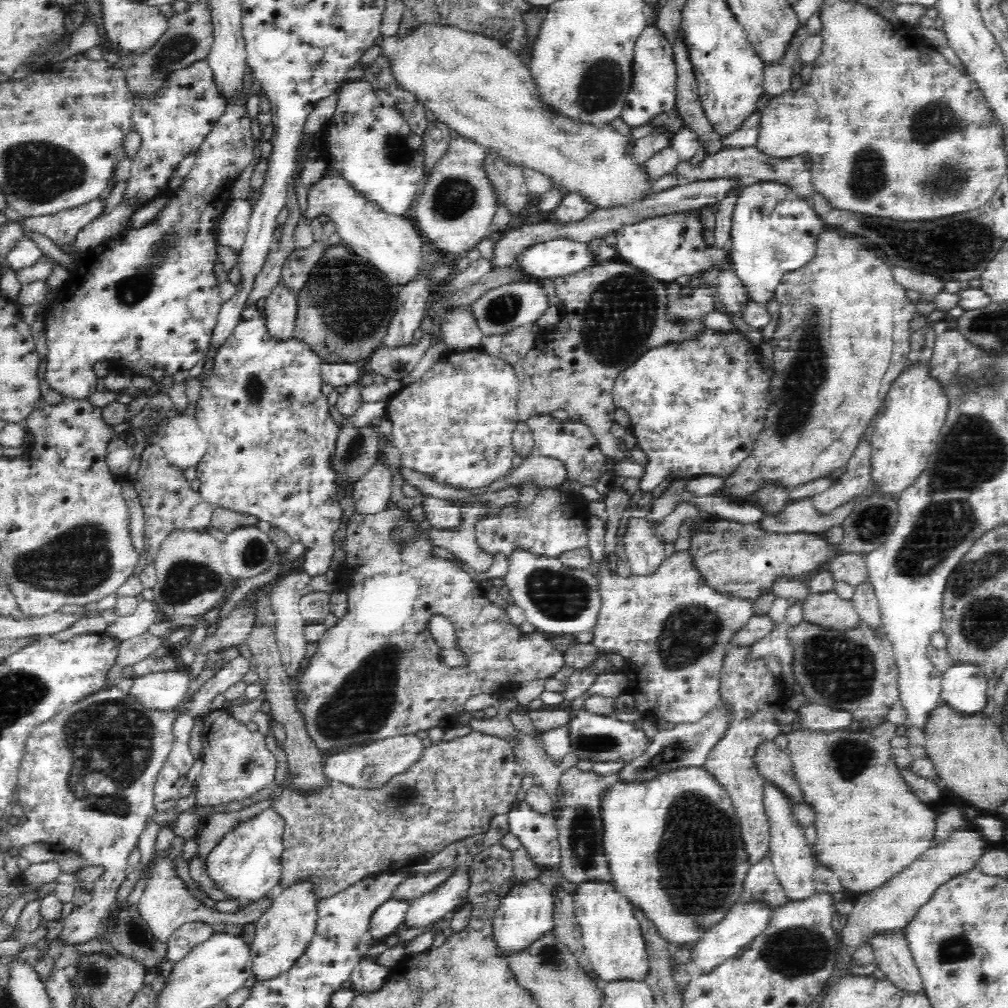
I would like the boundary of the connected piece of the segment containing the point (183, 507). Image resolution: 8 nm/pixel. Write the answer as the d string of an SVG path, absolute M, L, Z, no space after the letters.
M159 443L147 445L139 456L141 465L134 477L134 489L138 493L145 516L144 545L147 566L139 576L143 588L154 588L157 583L157 572L153 566L160 544L167 534L176 527L186 530L205 530L211 525L214 507L208 504L199 491L191 489L191 481L183 475L183 470L170 466Z

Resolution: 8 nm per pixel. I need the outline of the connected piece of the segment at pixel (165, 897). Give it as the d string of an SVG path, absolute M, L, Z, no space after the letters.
M170 849L156 850L154 858L148 864L148 878L144 894L139 899L138 910L142 919L147 922L151 933L153 934L153 941L158 944L166 944L174 930L178 930L180 926L189 922L202 921L213 926L214 924L231 924L234 926L243 926L248 922L256 922L265 910L271 907L270 898L262 898L258 901L250 902L244 910L234 912L234 914L222 914L216 909L212 909L202 902L198 901L191 895L185 883L176 873L176 864L170 857Z

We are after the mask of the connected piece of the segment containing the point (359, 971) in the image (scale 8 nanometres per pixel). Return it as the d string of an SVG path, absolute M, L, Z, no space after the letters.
M370 958L363 959L353 969L349 978L354 996L364 996L370 992L376 992L384 986L388 978L389 969L377 964Z

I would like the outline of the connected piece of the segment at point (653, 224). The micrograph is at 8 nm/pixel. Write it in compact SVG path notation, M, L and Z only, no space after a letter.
M696 209L685 210L659 217L643 218L641 221L623 226L616 231L618 260L642 270L660 282L674 282L683 275L704 273L726 263L727 255L704 242L702 214Z

